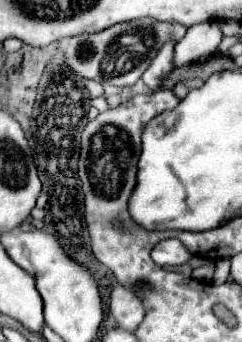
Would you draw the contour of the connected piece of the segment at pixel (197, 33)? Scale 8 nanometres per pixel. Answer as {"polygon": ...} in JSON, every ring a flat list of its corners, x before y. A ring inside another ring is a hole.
{"polygon":[[216,21,198,23,198,25,190,27,188,33,182,37,182,41,176,43,174,67,182,67,186,63,192,63,204,55,212,55,218,49,222,37,224,37,222,29]]}

